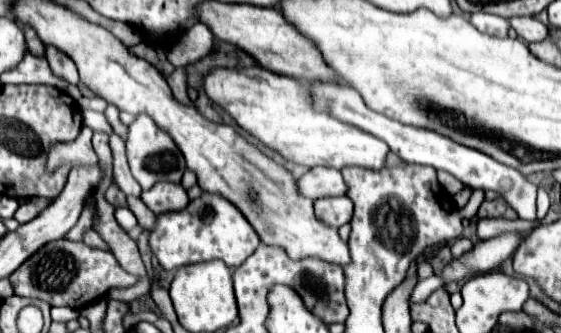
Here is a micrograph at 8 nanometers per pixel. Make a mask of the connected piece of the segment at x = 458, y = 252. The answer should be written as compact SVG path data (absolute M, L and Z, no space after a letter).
M465 237L457 239L457 241L451 245L451 253L453 253L455 259L457 259L457 257L463 257L469 249L473 249L473 243L471 243L469 239L465 239Z

